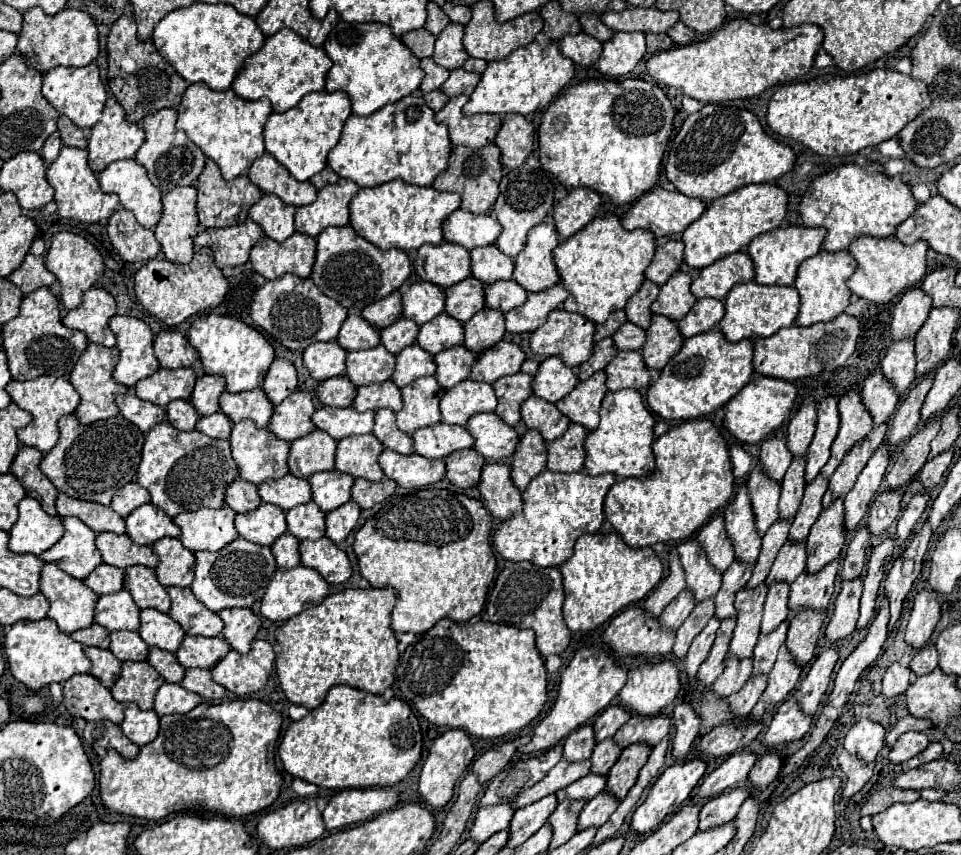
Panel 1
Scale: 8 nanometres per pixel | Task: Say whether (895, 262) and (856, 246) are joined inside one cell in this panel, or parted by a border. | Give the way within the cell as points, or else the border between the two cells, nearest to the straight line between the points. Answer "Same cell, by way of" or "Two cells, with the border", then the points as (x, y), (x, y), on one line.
Same cell, by way of (874, 250)

